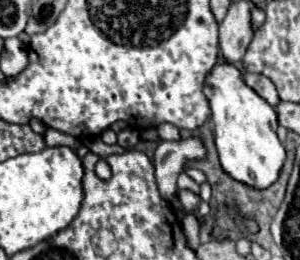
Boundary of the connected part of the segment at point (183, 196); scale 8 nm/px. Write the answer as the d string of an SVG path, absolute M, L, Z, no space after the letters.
M177 190L177 200L181 202L183 210L187 210L187 212L195 212L197 202L199 202L199 196L193 194L191 190Z

